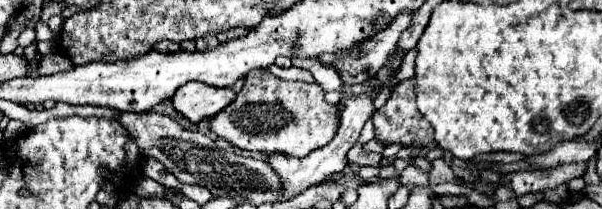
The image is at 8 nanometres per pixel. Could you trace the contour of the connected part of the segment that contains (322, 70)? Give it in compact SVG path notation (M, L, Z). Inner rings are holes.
M292 57L292 63L296 67L306 67L316 77L316 81L322 85L324 91L336 91L342 87L338 73L334 73L334 69L330 67L324 67L320 61L300 61L298 57Z

